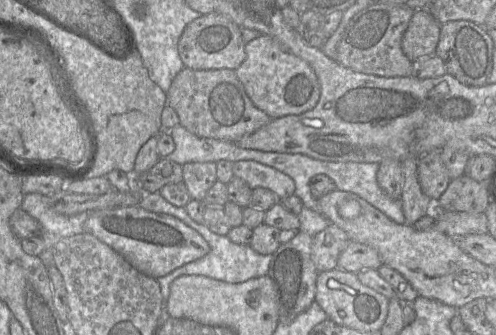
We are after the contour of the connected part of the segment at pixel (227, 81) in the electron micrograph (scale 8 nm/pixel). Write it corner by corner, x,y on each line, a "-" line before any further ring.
184,67
174,77
166,94
167,104
177,113
179,124
199,137
237,142
271,120
250,100
235,70

